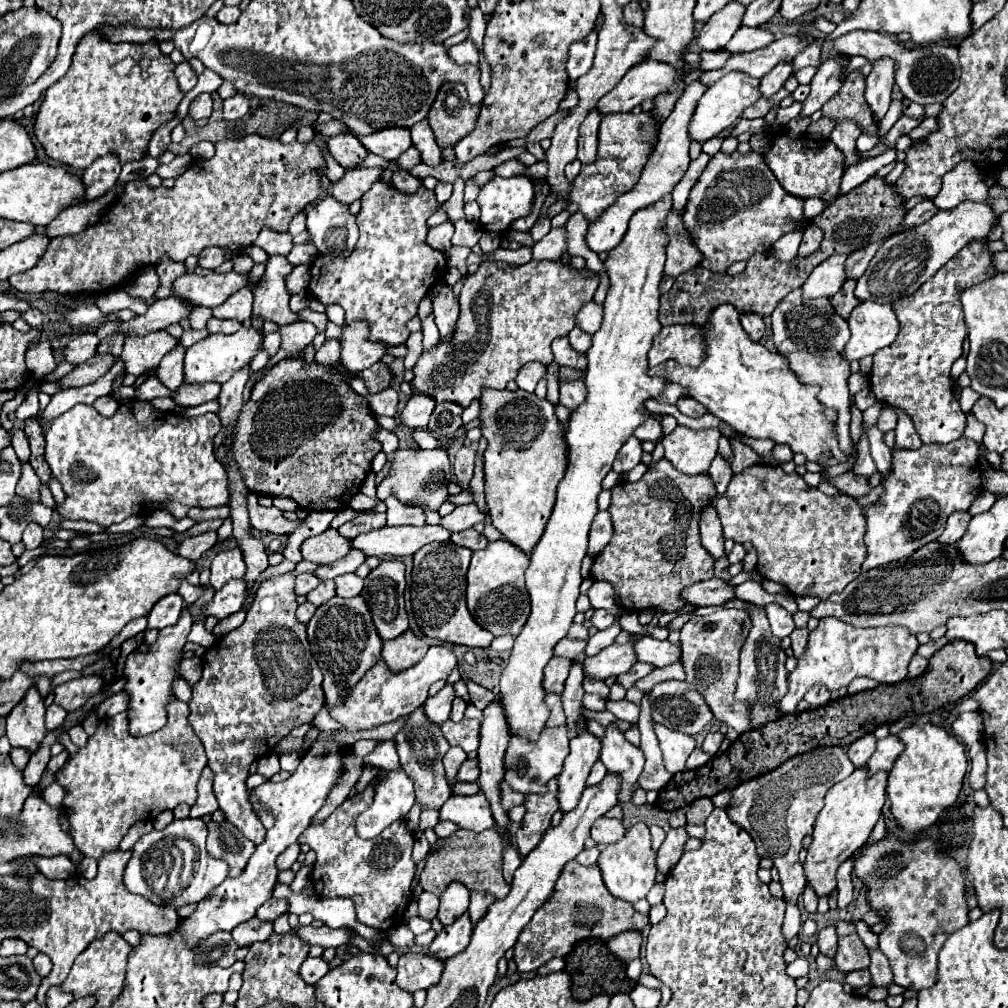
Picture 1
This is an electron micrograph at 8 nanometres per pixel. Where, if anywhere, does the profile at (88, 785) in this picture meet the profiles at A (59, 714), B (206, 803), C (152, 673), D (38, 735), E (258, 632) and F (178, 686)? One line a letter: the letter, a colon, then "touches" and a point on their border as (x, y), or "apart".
A: apart
B: touches (196, 787)
C: touches (152, 732)
D: apart
E: touches (196, 734)
F: touches (181, 700)

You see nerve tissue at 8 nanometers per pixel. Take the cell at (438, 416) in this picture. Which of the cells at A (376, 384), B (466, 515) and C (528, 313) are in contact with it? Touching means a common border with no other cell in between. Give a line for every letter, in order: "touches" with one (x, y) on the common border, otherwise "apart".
A: apart
B: apart
C: touches (452, 402)

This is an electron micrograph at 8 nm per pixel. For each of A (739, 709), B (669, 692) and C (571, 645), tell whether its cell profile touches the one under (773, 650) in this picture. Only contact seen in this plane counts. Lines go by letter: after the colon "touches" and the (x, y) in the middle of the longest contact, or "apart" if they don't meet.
A: touches (738, 675)
B: apart
C: apart

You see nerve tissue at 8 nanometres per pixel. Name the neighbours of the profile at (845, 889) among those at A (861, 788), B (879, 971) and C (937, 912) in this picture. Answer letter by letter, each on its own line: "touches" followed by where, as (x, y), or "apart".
A: touches (837, 870)
B: apart
C: touches (853, 862)

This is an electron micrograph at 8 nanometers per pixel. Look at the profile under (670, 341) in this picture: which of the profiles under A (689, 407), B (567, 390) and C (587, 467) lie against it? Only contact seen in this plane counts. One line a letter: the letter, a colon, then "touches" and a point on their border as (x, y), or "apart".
A: apart
B: apart
C: touches (651, 347)

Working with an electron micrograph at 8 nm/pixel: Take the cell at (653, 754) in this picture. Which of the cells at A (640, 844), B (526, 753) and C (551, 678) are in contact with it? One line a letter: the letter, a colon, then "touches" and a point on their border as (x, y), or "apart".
A: apart
B: apart
C: apart

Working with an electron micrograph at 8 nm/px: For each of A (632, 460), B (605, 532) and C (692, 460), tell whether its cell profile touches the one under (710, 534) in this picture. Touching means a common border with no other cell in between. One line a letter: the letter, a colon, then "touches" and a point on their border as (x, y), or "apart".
A: apart
B: apart
C: apart

